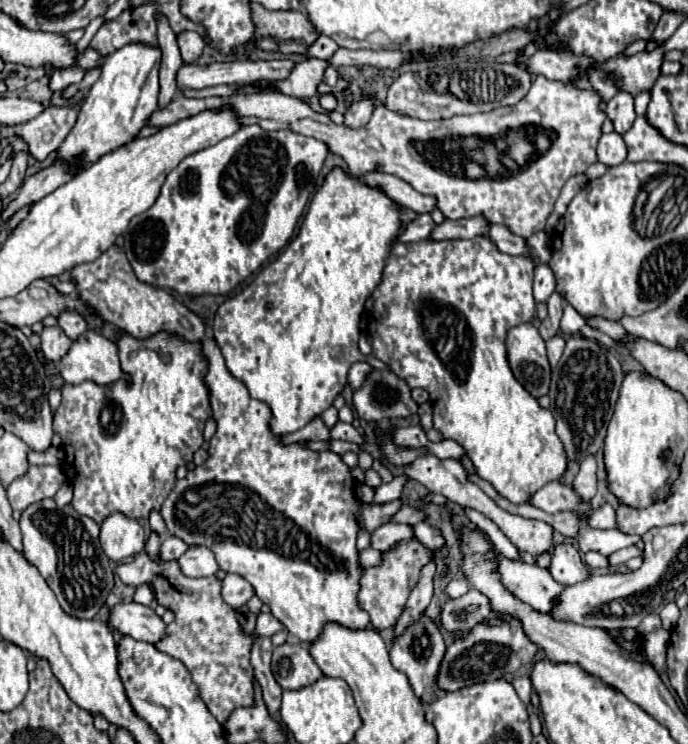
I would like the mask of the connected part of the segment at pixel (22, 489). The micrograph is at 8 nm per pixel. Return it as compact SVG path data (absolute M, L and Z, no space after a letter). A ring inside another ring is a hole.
M30 466L26 476L8 486L8 500L14 510L24 510L44 498L54 498L66 476L60 466Z

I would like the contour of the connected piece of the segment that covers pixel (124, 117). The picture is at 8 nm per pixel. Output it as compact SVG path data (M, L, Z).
M128 44L112 52L102 66L98 82L90 88L86 102L80 108L76 126L56 150L56 160L80 160L80 168L72 168L72 174L78 174L104 154L132 142L158 106L158 70L160 48Z

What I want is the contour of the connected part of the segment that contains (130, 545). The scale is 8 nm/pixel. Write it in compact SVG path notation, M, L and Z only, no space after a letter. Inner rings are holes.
M116 512L102 522L100 542L110 560L122 560L144 550L144 530L136 520Z

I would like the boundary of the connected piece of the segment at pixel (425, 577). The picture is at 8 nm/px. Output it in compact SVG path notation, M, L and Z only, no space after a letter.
M432 560L430 564L426 564L422 568L420 582L412 590L412 594L410 594L410 598L406 602L406 608L404 608L402 616L398 618L398 622L394 626L394 638L400 636L400 632L404 632L404 628L408 628L408 624L414 624L416 620L420 620L420 616L428 608L428 604L432 600L432 594L434 594L434 584L432 584L434 576L436 576L436 562Z

